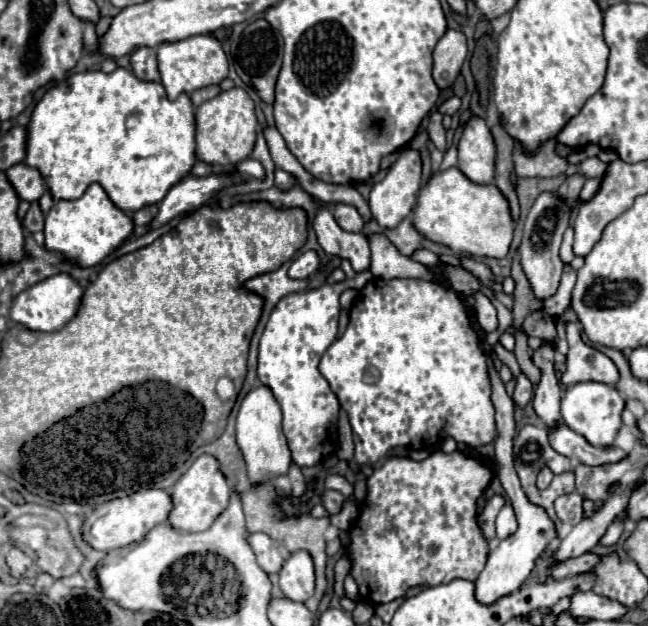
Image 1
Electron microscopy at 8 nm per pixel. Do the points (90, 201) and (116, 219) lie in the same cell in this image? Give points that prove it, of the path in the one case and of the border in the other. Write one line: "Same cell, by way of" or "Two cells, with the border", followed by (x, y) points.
Same cell, by way of (102, 213)

